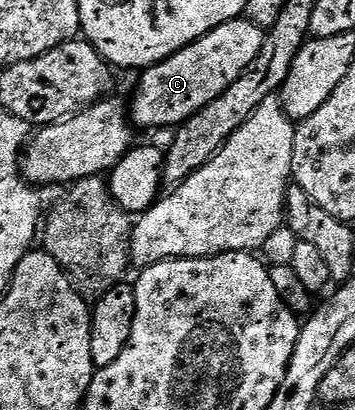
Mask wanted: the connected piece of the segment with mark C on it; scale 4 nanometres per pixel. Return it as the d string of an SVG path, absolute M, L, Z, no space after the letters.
M243 17L231 19L218 25L218 29L206 33L198 41L186 45L178 53L166 57L166 61L155 63L153 67L143 68L139 72L140 80L136 83L136 92L132 95L132 103L130 102L131 122L137 128L169 127L169 129L175 129L179 127L194 113L198 113L198 109L210 105L210 101L214 101L219 95L226 93L226 89L230 89L230 85L234 85L234 81L238 81L238 77L242 77L242 73L250 70L258 53L262 53L265 38L265 28L254 25L249 19Z

